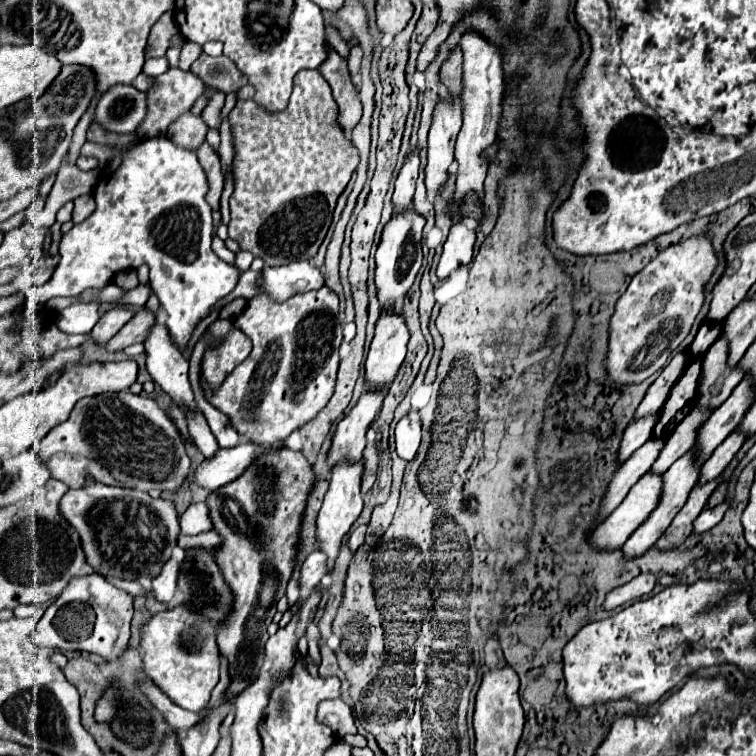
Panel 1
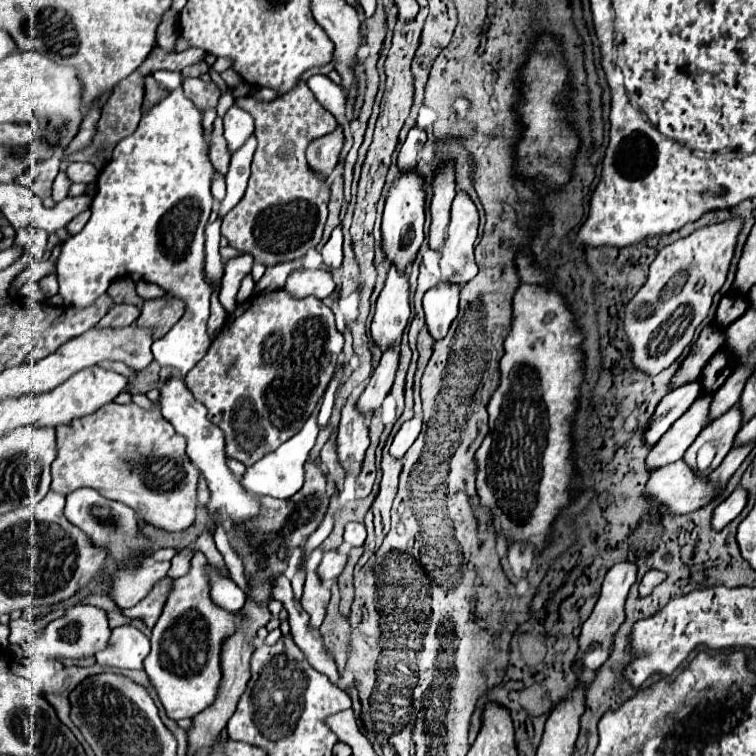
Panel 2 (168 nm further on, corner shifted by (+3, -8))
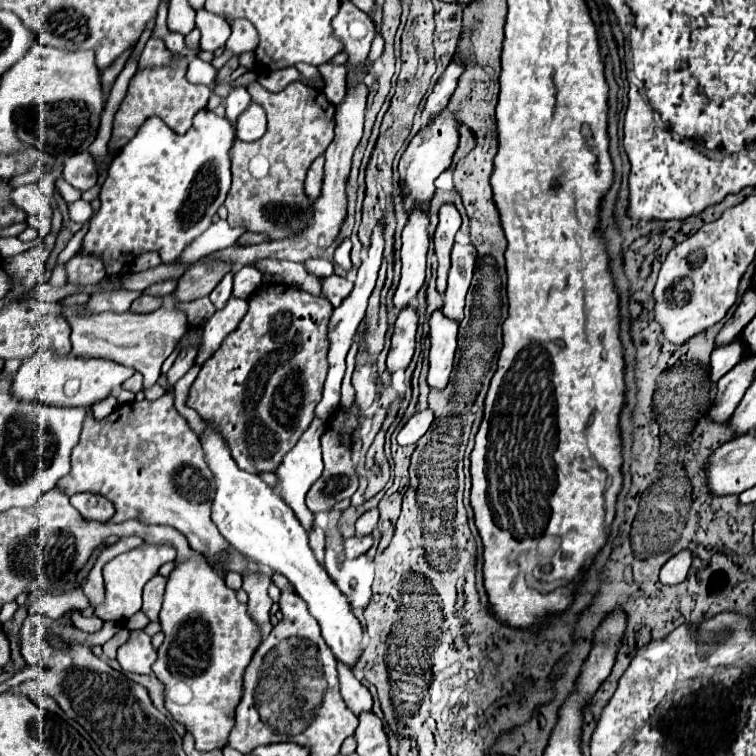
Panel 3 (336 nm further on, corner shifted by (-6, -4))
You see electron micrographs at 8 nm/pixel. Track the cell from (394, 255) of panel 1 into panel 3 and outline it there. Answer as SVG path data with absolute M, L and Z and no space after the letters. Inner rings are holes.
M442 110L432 118L430 124L426 124L408 144L400 158L400 174L402 174L402 192L404 192L404 204L408 208L414 208L416 204L428 204L434 196L434 180L450 166L452 156L458 148L458 118L450 110Z

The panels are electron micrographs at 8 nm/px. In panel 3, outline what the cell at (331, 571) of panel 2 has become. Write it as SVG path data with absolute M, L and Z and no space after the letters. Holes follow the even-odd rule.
M370 534L368 536L352 536L352 538L344 540L344 554L346 554L346 558L356 558L356 556L368 552L372 544L374 544L374 538Z

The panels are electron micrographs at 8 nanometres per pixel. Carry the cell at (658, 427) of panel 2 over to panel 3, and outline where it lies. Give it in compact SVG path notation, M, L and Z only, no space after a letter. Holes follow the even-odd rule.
M734 338L730 344L716 346L712 352L712 360L710 360L712 380L718 382L720 376L730 372L744 358L744 352L746 352L746 344L740 338Z

